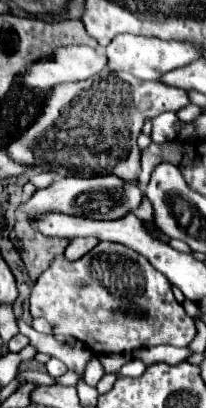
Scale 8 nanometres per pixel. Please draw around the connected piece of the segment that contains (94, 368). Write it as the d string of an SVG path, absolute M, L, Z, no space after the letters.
M94 356L90 359L88 367L86 367L86 383L88 383L88 385L96 385L102 375L104 375L104 369L102 369L100 361Z

